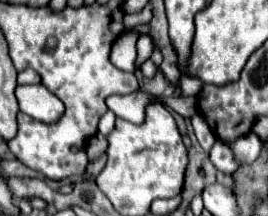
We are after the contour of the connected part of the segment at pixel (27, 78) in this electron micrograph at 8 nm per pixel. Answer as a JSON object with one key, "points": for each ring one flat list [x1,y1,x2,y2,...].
{"points":[[28,68,24,71,18,73,17,76,17,84,24,85,24,84,37,84,40,83,41,79,40,76,31,68]]}

